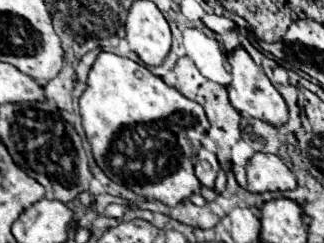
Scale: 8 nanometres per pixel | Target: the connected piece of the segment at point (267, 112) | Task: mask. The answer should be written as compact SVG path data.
M239 46L231 52L229 56L229 64L231 64L231 84L227 86L229 92L229 100L231 104L241 112L247 114L251 118L263 120L267 124L273 126L281 126L287 122L287 104L283 100L283 96L275 90L275 86L269 82L269 78L263 74L263 70L253 62L253 58Z

